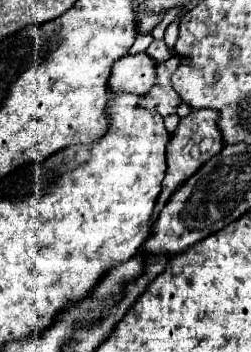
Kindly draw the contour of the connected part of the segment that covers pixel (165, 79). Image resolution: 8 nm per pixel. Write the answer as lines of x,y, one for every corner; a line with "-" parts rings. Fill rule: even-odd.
173,56
167,62
157,64
157,82
145,96
141,96
141,102
139,102
141,108
157,110
163,118
169,114
175,114
177,106
181,104
181,98
171,86
171,76
179,66
179,60
181,60
179,56

